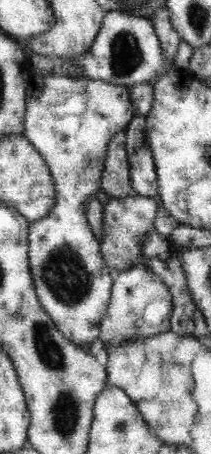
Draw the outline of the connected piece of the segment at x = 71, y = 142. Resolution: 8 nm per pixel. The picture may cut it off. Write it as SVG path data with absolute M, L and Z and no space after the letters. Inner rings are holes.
M35 74L31 80L26 81L26 114L23 133L43 155L53 176L57 195L57 200L49 214L41 220L29 223L29 266L41 306L57 325L61 334L77 345L93 342L101 334L101 320L107 312L115 277L103 260L99 239L87 220L86 200L101 189L101 171L104 167L105 151L109 140L113 138L113 135L125 131L133 118L135 116L131 106L130 87L90 78L67 78L67 75L55 80L53 75ZM77 90L87 94L87 110L81 116L57 118L49 112L47 108L49 104L61 104Z

